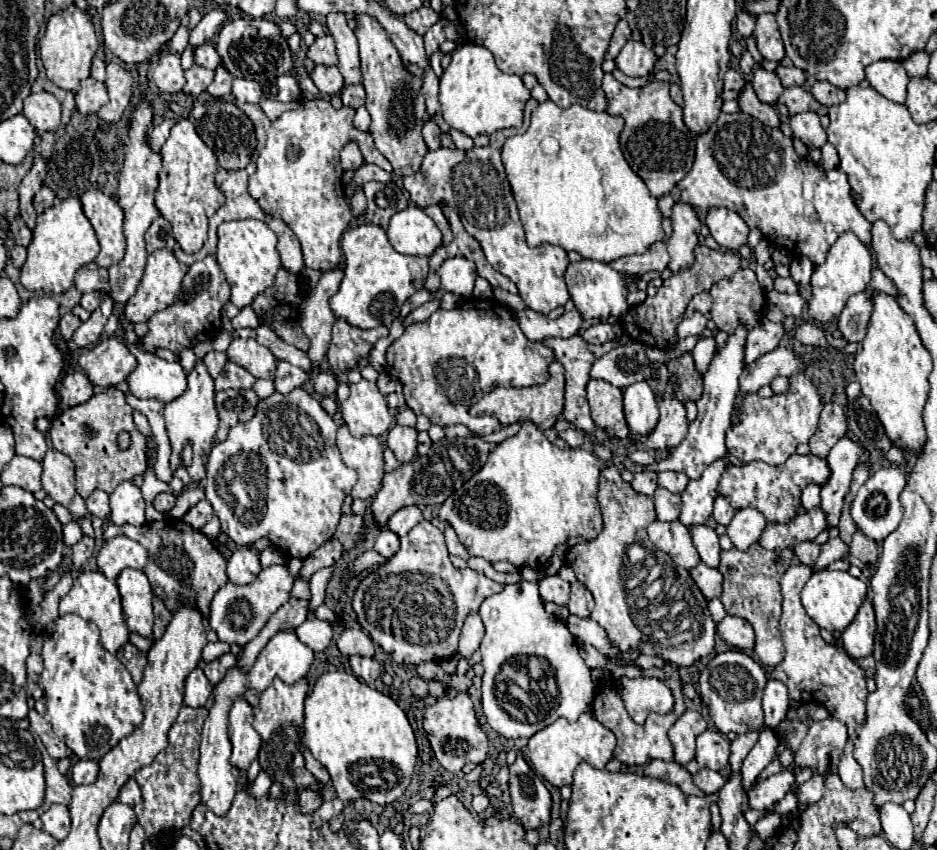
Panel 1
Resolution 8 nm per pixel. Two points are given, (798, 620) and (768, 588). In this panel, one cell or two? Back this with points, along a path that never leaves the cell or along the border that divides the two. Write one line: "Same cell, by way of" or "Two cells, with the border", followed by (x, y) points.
Two cells, with the border (768, 670), (774, 669), (784, 659), (785, 647), (779, 630), (781, 606), (783, 603), (780, 579), (791, 567), (791, 564), (795, 562)

